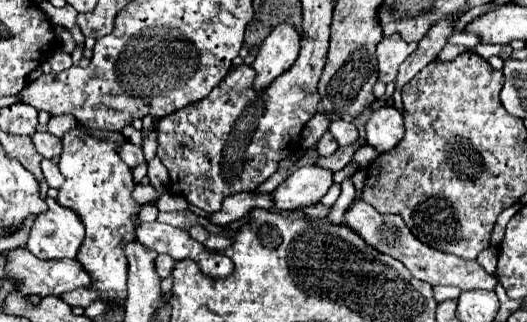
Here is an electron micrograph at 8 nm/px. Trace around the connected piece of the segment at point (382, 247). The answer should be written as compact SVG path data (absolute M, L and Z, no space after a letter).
M356 198L352 202L352 206L346 210L344 214L344 222L346 226L356 232L358 236L362 236L362 240L366 240L368 246L378 248L378 252L388 254L396 260L400 260L414 278L428 282L430 286L438 286L438 284L446 284L446 286L456 286L460 290L474 290L474 288L482 288L482 290L494 290L498 280L496 276L488 274L476 260L464 260L458 258L454 254L446 254L440 252L436 248L426 246L424 242L420 242L404 224L402 216L398 214L380 214L374 206L370 206L368 202Z

